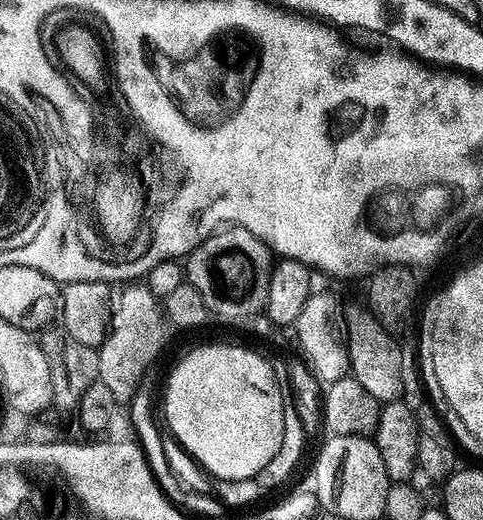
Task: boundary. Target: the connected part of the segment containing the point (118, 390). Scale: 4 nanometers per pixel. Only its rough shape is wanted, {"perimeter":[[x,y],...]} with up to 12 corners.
{"perimeter":[[146,283],[112,291],[98,381],[123,404],[163,344]]}

